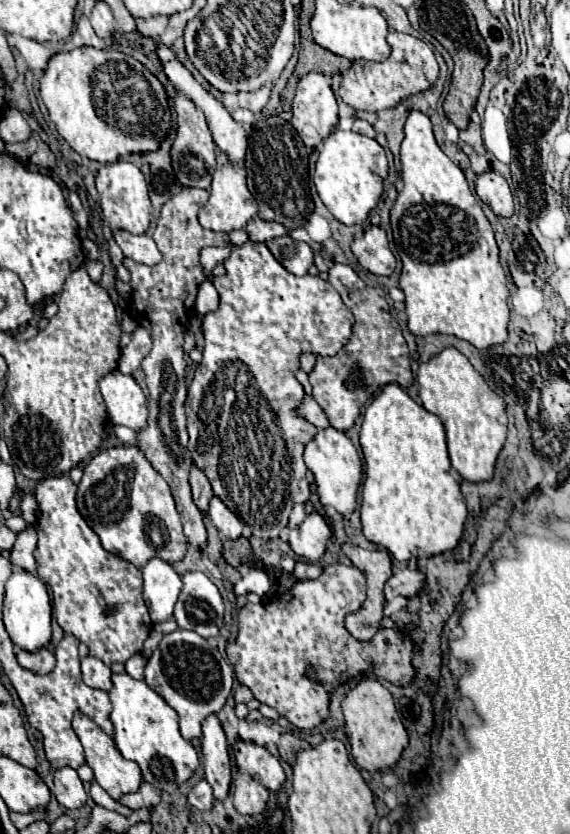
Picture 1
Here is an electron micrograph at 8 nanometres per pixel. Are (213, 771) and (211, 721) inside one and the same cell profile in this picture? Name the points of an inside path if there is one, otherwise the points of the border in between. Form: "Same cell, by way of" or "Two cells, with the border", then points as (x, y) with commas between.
Same cell, by way of (211, 746)

